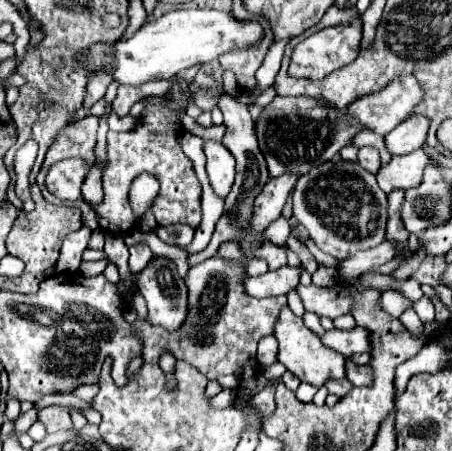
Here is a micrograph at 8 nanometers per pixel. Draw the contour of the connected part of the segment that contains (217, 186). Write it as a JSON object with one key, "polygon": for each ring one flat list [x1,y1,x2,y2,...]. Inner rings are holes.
{"polygon":[[212,140,204,142,204,154,208,158,206,170,212,190,216,196,226,198,234,182,234,164,236,164,234,156,226,150,222,142,212,142]]}

